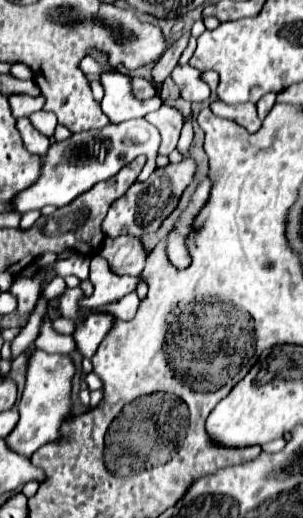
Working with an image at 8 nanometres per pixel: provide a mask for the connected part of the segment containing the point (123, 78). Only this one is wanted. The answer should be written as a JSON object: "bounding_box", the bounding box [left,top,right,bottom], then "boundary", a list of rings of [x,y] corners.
{"bounding_box":[88,47,162,123],"boundary":[[[92,47],[88,49],[88,57],[92,57],[96,63],[102,65],[100,83],[104,87],[104,99],[102,99],[102,111],[108,115],[110,123],[122,123],[134,117],[144,117],[150,111],[156,111],[162,105],[160,97],[152,99],[138,99],[132,91],[132,77],[128,73],[122,73],[120,69],[112,67],[108,61],[108,55],[104,51]]]}

